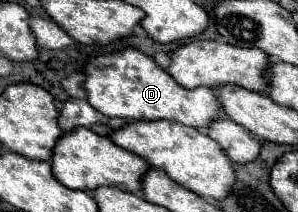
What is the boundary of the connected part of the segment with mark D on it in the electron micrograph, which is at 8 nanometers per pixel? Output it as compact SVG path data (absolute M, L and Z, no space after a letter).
M127 46L117 52L91 56L83 64L85 74L85 92L87 100L93 108L97 108L105 116L119 116L127 120L173 120L191 128L207 128L217 114L221 112L221 104L217 100L215 90L201 86L187 90L179 86L171 76L155 64L153 58L143 52Z

